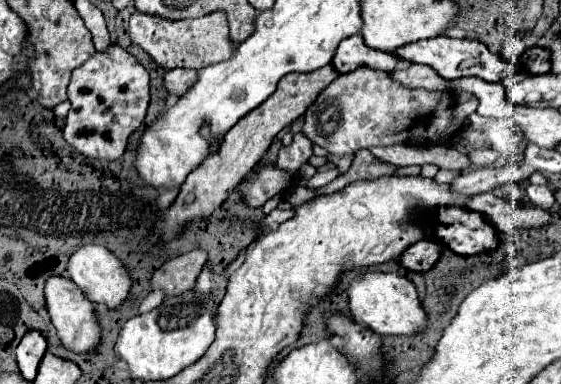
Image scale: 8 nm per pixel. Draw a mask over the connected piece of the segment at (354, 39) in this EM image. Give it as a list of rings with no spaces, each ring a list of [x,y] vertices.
[[[355,34],[355,36],[345,38],[339,44],[331,64],[335,66],[337,72],[345,74],[345,72],[353,72],[353,70],[357,70],[361,66],[369,66],[373,70],[383,70],[383,72],[393,72],[399,62],[401,60],[395,54],[369,48],[363,42],[363,38],[359,34]]]

